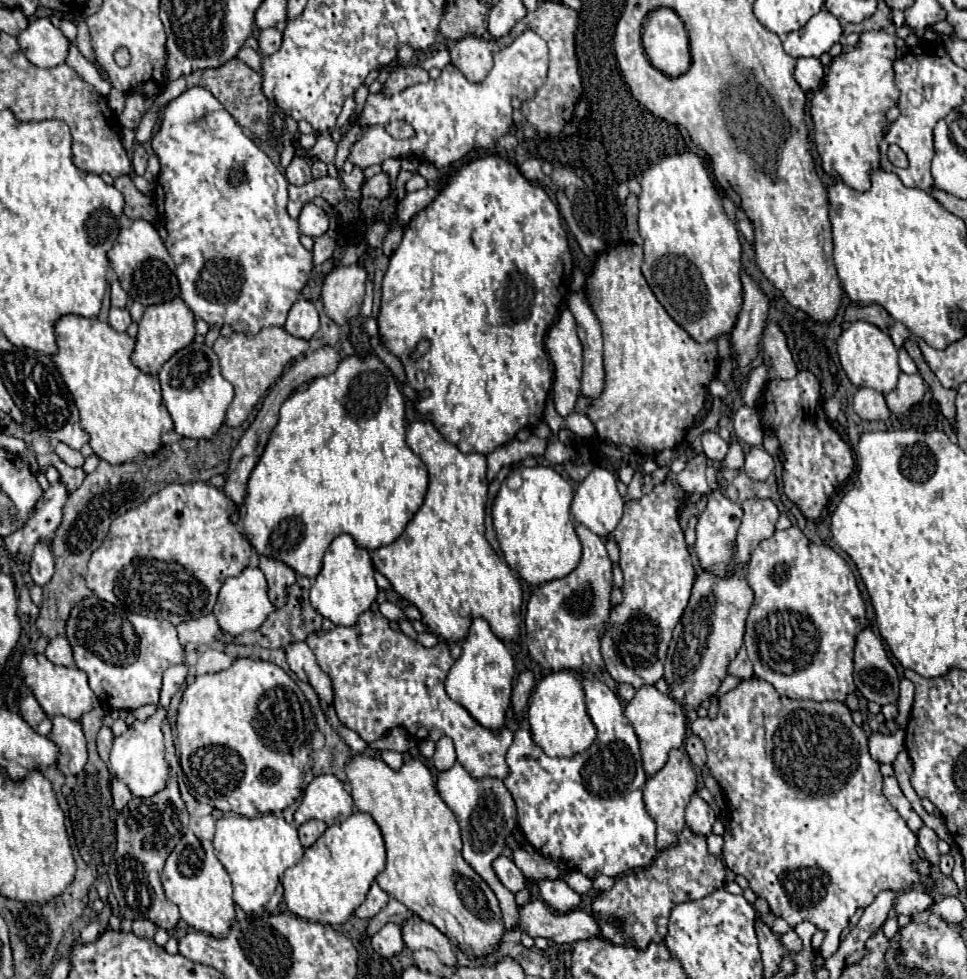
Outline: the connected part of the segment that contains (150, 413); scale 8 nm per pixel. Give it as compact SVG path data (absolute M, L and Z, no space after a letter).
M65 314L55 322L55 338L57 352L51 356L57 370L61 370L61 378L65 378L65 386L73 394L77 402L77 410L81 416L81 428L91 436L93 452L113 464L133 462L137 454L155 454L161 448L161 436L173 430L173 420L163 404L161 386L157 376L141 372L131 362L131 352L135 348L135 340L125 332L113 330L107 322L99 322L97 318L83 318L75 314Z

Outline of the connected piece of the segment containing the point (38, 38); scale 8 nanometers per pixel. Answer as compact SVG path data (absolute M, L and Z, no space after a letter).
M37 18L19 34L19 44L35 66L53 68L65 62L71 40L49 18Z

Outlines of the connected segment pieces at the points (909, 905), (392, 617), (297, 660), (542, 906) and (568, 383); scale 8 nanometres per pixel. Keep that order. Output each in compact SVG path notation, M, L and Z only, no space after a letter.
M911 890L897 898L895 914L919 914L933 904L933 896L929 890Z
M388 601L380 604L379 610L381 614L383 614L383 616L385 616L390 621L399 622L402 619L407 619L401 608Z
M297 642L293 646L285 648L287 652L287 664L289 668L303 680L313 686L319 700L323 704L333 702L333 686L329 674L325 674L315 660L315 654L309 650L305 642Z
M531 900L519 910L517 928L531 938L547 938L555 944L571 944L583 938L591 938L599 932L595 918L583 910L555 912L543 900Z
M565 308L557 320L557 324L547 332L545 340L547 352L551 356L551 362L555 366L555 382L553 382L553 400L555 400L555 410L559 416L567 418L575 410L575 402L581 394L581 374L583 374L583 348L577 336L577 324L569 308Z

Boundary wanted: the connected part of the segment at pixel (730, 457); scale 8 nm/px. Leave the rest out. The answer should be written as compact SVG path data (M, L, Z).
M737 440L731 442L729 454L723 460L723 464L725 464L725 468L741 468L745 464L745 448L741 442L737 442Z

